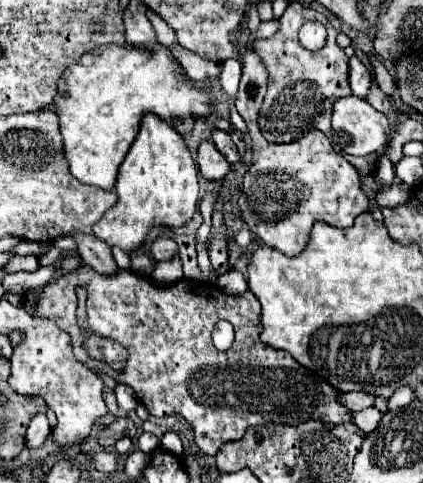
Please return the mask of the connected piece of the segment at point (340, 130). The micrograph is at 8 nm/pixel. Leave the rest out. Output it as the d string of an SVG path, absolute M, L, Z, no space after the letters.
M353 94L337 98L337 102L333 104L331 130L333 130L333 144L339 146L341 152L347 152L351 156L367 156L371 152L383 152L391 132L385 114L377 112L367 100L357 98Z

